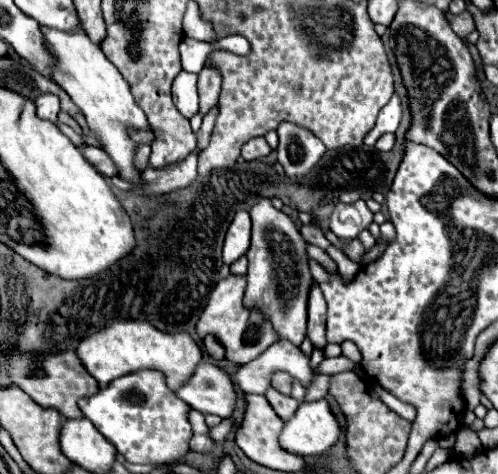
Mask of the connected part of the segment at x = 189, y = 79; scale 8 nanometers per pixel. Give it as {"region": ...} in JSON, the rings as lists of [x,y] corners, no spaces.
{"region":[[[180,72],[172,82],[172,96],[176,108],[186,116],[192,118],[192,114],[198,110],[198,74],[192,72]]]}

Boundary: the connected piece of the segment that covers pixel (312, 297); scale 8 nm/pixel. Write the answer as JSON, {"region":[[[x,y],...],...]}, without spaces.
{"region":[[[318,282],[310,286],[308,294],[308,338],[314,346],[324,348],[326,346],[326,300],[322,296],[322,290]]]}

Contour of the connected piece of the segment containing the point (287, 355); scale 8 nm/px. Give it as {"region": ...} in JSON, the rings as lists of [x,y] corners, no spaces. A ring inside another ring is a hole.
{"region":[[[282,338],[264,350],[264,354],[244,364],[234,376],[234,382],[248,394],[264,394],[270,388],[272,374],[278,370],[288,370],[288,374],[300,380],[302,386],[308,386],[314,376],[310,358],[290,340]]]}

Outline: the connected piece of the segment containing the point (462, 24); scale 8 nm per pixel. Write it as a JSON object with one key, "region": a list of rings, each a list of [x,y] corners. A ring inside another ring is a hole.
{"region":[[[446,12],[446,16],[448,16],[450,26],[452,26],[452,30],[456,34],[470,34],[474,30],[474,20],[472,20],[472,16],[468,12],[462,12],[458,16],[452,16],[450,12]]]}

